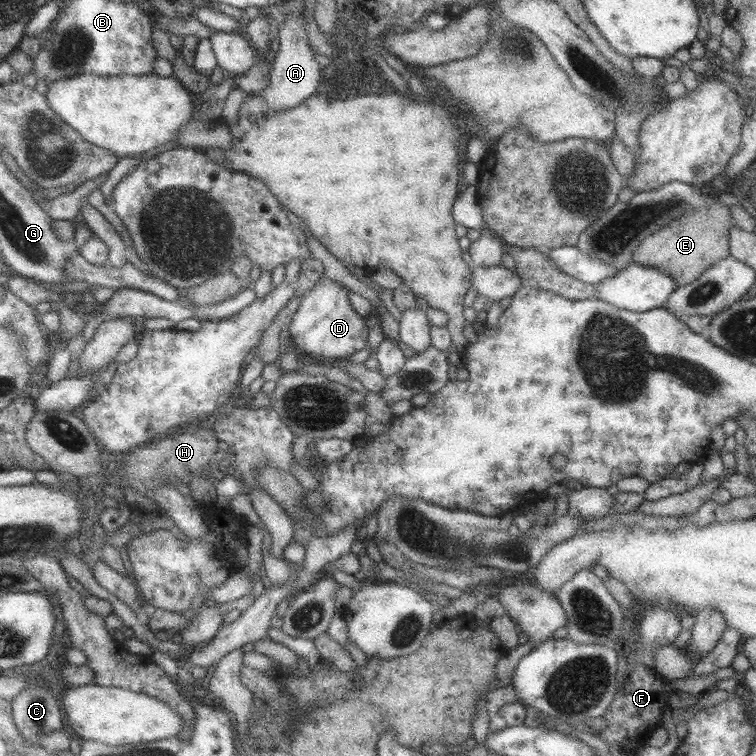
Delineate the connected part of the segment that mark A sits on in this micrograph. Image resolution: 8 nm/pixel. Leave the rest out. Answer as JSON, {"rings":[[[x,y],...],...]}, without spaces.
{"rings":[[[305,11],[297,14],[285,15],[282,27],[276,33],[280,48],[273,56],[274,67],[271,73],[271,84],[259,95],[266,98],[269,106],[274,111],[286,111],[298,107],[306,102],[310,96],[317,92],[323,78],[323,67],[315,58],[315,50],[309,42],[309,30],[307,30],[307,16]]]}

